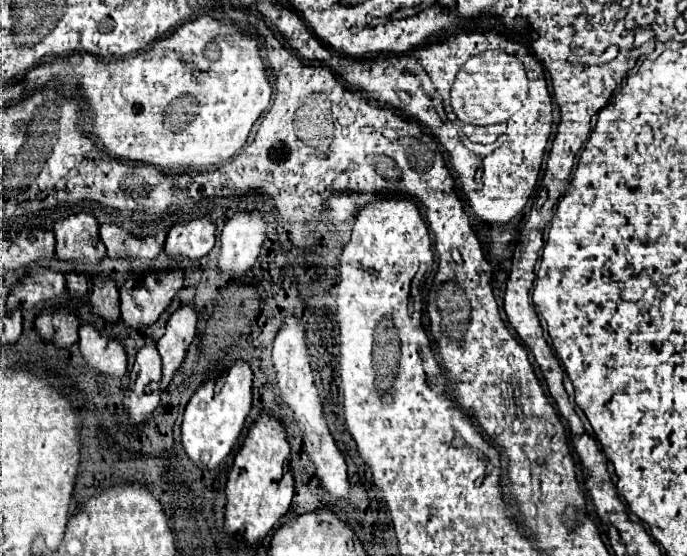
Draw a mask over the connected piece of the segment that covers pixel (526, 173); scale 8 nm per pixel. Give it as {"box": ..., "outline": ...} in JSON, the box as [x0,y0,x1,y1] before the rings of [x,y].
{"box":[441,52,553,224],"outline":[[[531,52],[523,54],[523,64],[529,78],[529,96],[523,108],[511,120],[475,126],[451,118],[451,124],[443,124],[445,130],[441,144],[451,156],[453,172],[459,178],[461,190],[467,196],[473,212],[491,224],[507,224],[523,210],[539,178],[543,154],[553,126],[553,102],[547,90],[545,70]]]}

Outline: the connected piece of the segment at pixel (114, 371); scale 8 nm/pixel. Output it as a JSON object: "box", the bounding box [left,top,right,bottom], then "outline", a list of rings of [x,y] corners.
{"box":[79,324,127,378],"outline":[[[81,324],[79,346],[83,358],[99,372],[121,378],[127,370],[127,352],[115,338],[101,334],[93,324]]]}

